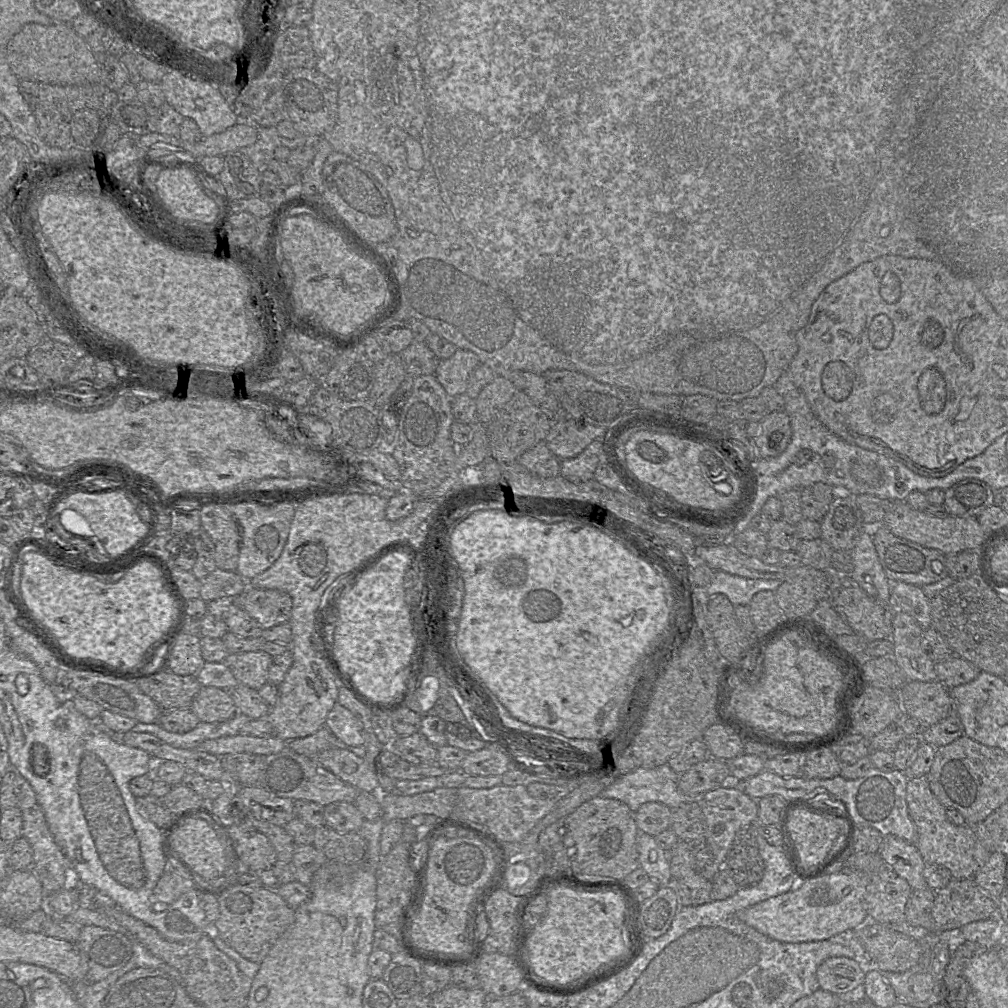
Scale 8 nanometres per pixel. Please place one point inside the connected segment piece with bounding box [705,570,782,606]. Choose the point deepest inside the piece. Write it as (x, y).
(739, 590)

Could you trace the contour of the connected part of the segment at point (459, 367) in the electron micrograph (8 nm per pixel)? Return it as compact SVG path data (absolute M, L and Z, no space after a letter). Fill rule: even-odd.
M457 348L447 359L440 360L435 376L450 397L466 393L470 373L480 364L478 356Z

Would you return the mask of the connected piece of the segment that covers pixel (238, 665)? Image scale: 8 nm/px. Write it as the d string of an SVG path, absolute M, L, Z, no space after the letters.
M265 651L230 653L225 664L231 669L239 684L259 690L268 682L268 672L273 657Z

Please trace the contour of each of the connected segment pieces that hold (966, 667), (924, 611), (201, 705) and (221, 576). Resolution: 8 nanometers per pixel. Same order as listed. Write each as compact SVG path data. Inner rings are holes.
M951 655L935 662L937 680L952 688L973 681L981 672L971 662L958 655Z
M901 581L891 582L891 597L896 610L911 615L923 629L932 627L930 599L921 587Z
M202 686L190 706L200 722L224 722L238 712L230 690Z
M216 568L200 581L200 598L205 602L227 596L242 596L248 582L237 571Z

